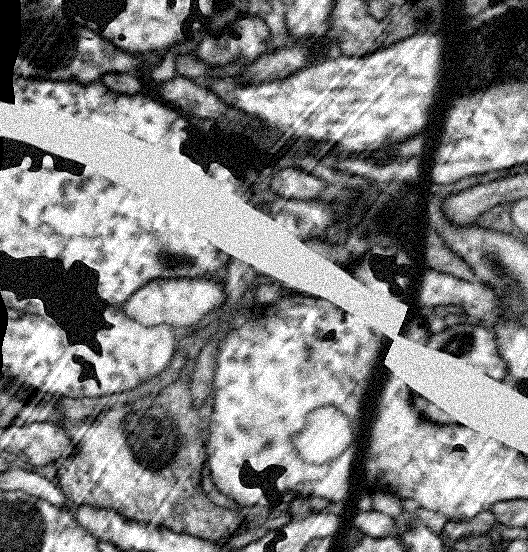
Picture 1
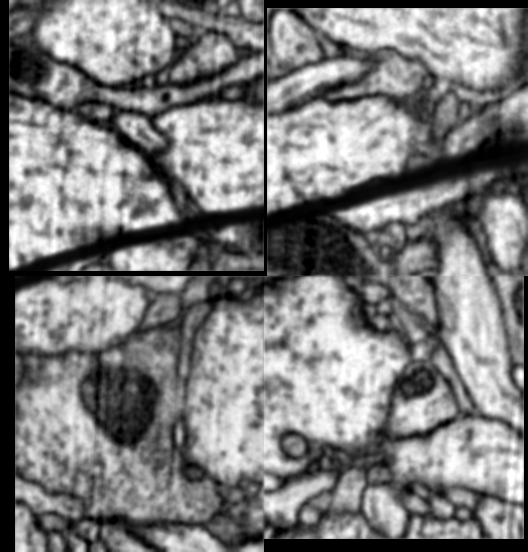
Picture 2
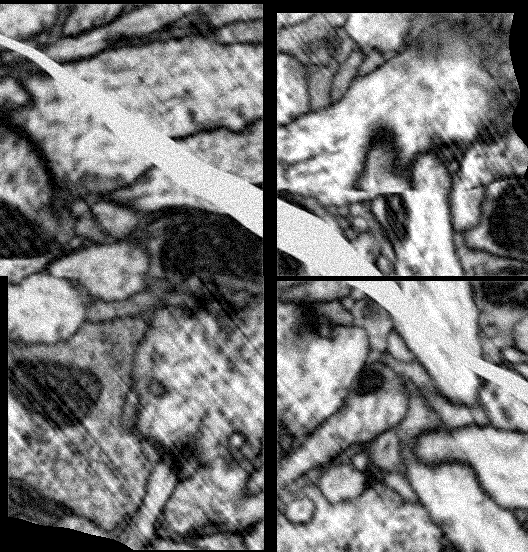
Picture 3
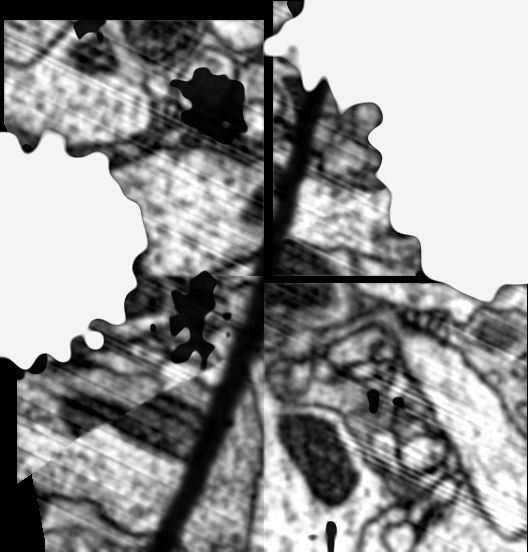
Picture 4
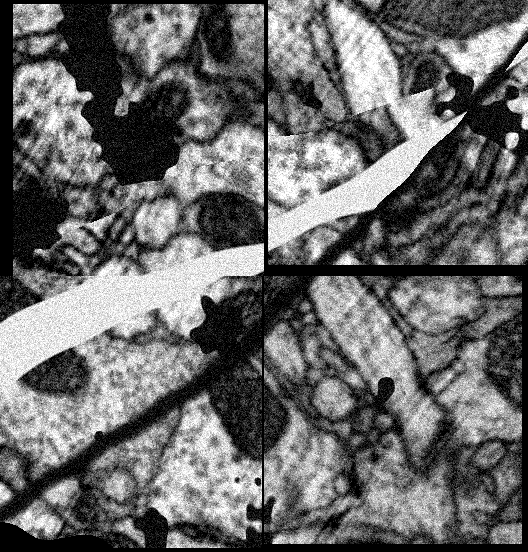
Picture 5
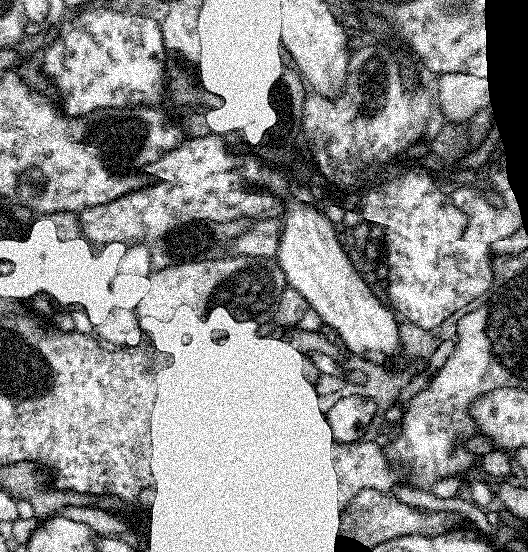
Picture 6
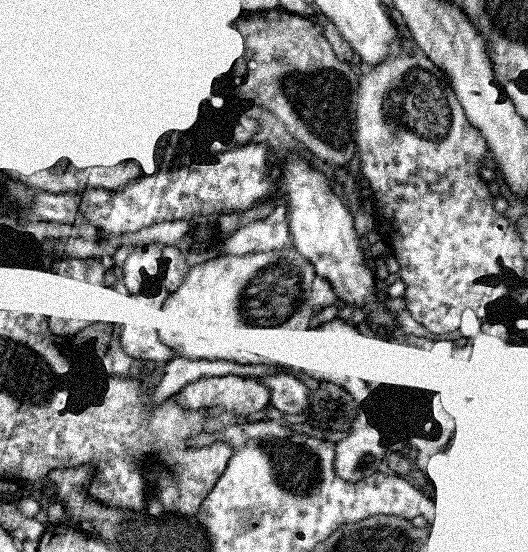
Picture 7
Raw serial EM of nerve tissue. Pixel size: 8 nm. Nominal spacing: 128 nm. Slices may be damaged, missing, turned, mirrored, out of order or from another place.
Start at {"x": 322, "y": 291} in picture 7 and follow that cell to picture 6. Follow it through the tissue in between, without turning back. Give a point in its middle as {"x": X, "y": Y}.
{"x": 294, "y": 307}

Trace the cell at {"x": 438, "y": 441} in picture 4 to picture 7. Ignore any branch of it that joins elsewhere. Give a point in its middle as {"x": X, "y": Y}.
{"x": 358, "y": 456}

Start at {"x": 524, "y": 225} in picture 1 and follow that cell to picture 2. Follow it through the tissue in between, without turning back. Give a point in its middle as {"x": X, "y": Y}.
{"x": 506, "y": 223}

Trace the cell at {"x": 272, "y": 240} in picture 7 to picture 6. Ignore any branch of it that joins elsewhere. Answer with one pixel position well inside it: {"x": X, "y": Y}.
{"x": 262, "y": 244}

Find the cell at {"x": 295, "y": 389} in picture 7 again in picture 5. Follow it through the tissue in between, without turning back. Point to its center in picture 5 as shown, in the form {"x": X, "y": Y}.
{"x": 281, "y": 343}

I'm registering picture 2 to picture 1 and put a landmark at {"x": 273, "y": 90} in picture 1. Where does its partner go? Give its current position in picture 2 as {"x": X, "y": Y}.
{"x": 240, "y": 128}

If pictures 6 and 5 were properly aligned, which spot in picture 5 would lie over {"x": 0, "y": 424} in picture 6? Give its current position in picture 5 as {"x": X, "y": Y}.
{"x": 11, "y": 403}

